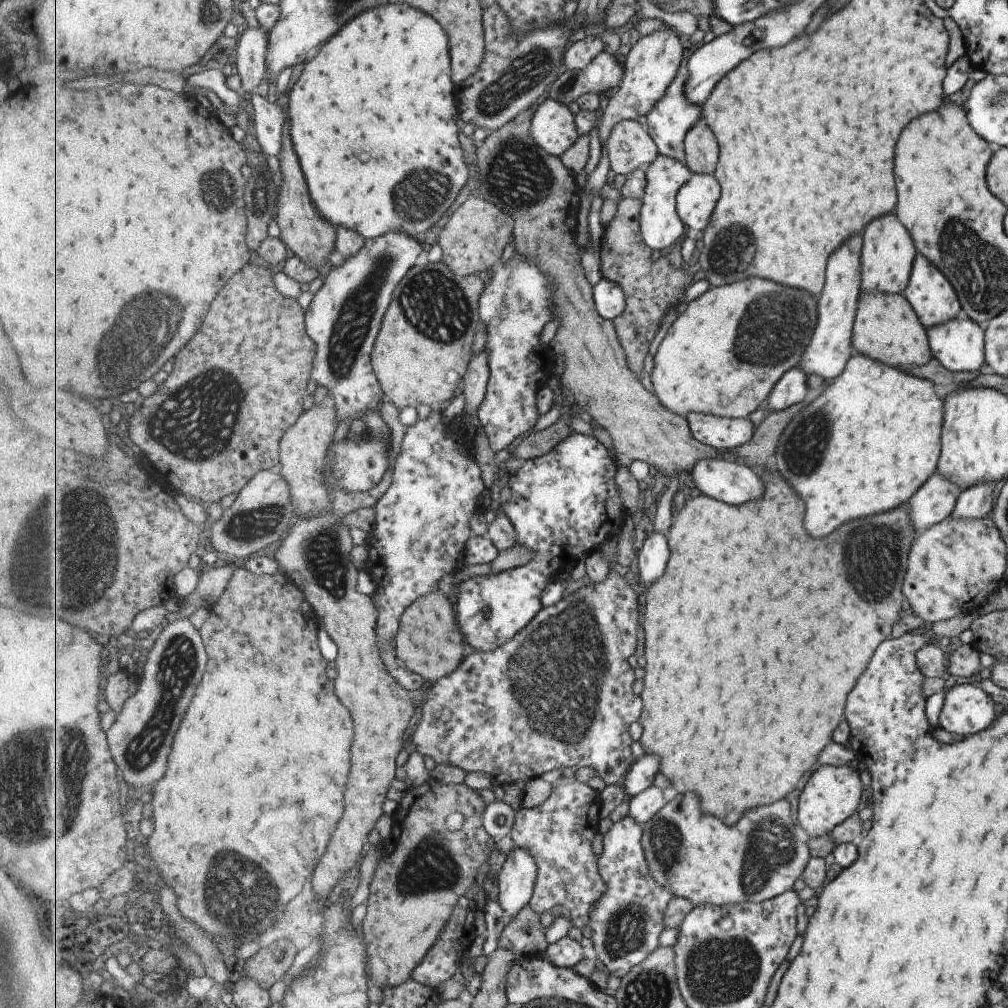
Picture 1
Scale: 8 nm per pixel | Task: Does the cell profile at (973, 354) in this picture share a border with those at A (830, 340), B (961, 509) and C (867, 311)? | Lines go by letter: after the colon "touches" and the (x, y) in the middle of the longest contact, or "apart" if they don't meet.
A: apart
B: apart
C: touches (928, 343)

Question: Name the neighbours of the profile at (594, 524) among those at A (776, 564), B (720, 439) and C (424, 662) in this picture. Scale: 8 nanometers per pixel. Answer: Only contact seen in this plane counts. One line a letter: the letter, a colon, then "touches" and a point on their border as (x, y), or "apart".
A: apart
B: apart
C: touches (460, 628)

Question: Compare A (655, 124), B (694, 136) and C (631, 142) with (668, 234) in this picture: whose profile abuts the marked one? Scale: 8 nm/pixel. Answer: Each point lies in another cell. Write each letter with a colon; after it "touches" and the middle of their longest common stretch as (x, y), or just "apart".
A: touches (673, 157)
B: touches (688, 168)
C: touches (654, 161)

